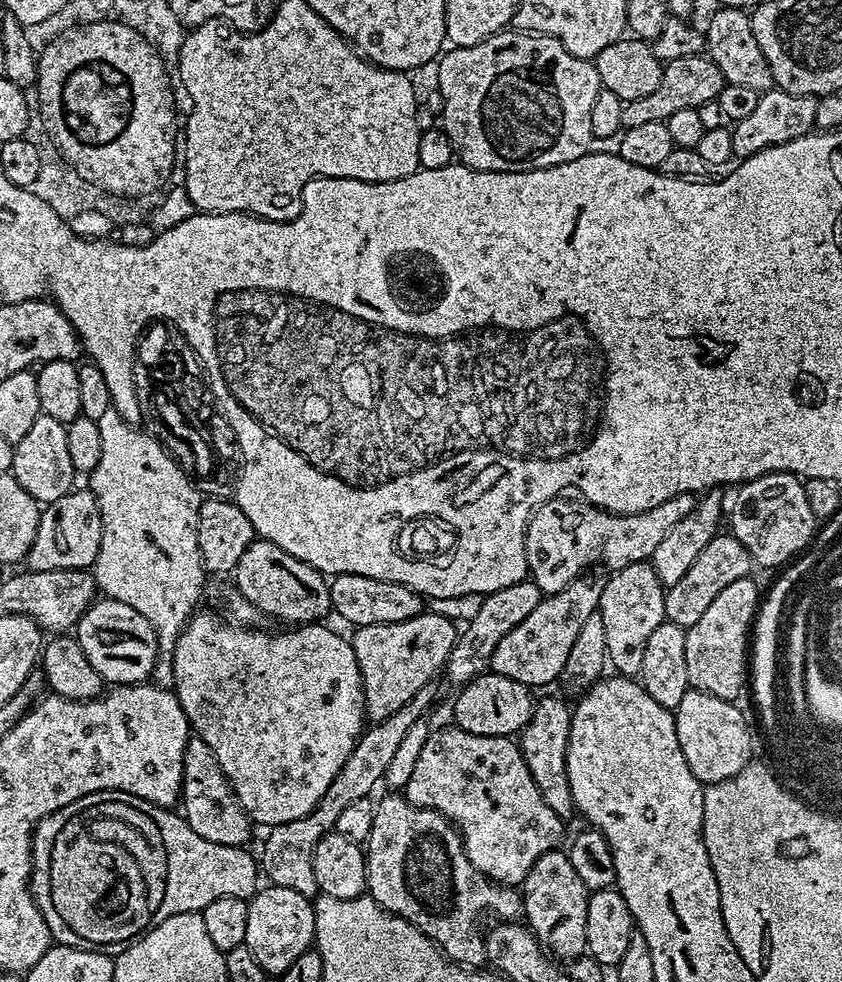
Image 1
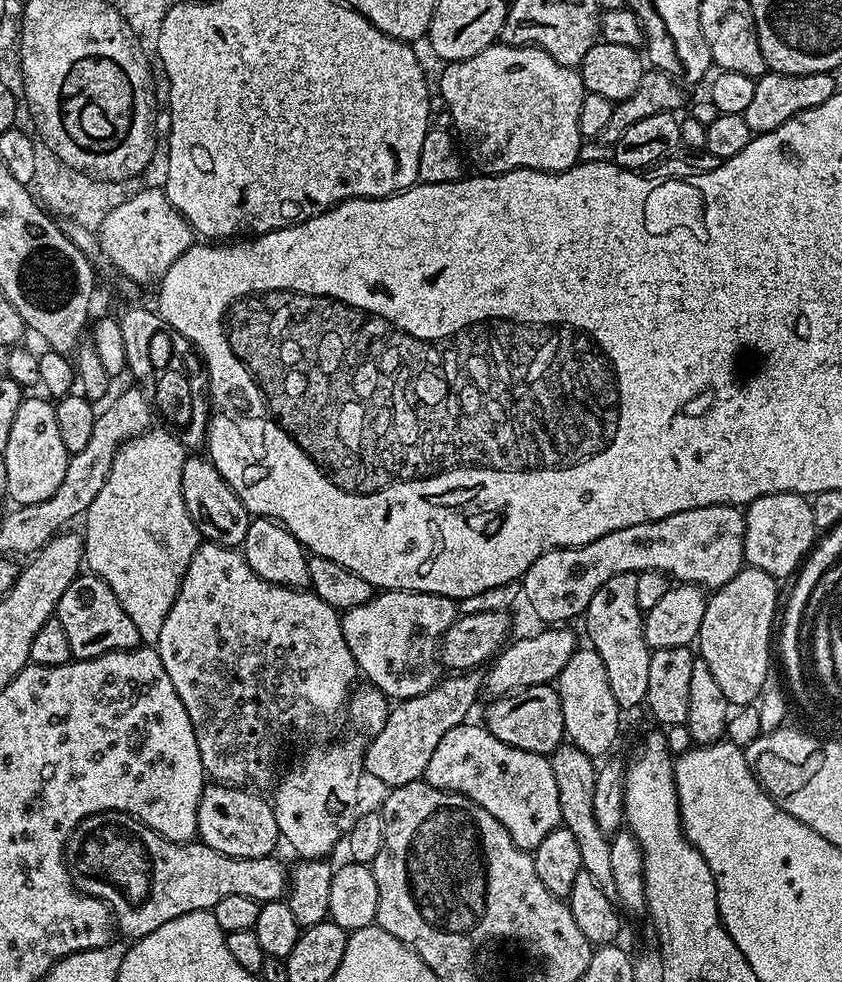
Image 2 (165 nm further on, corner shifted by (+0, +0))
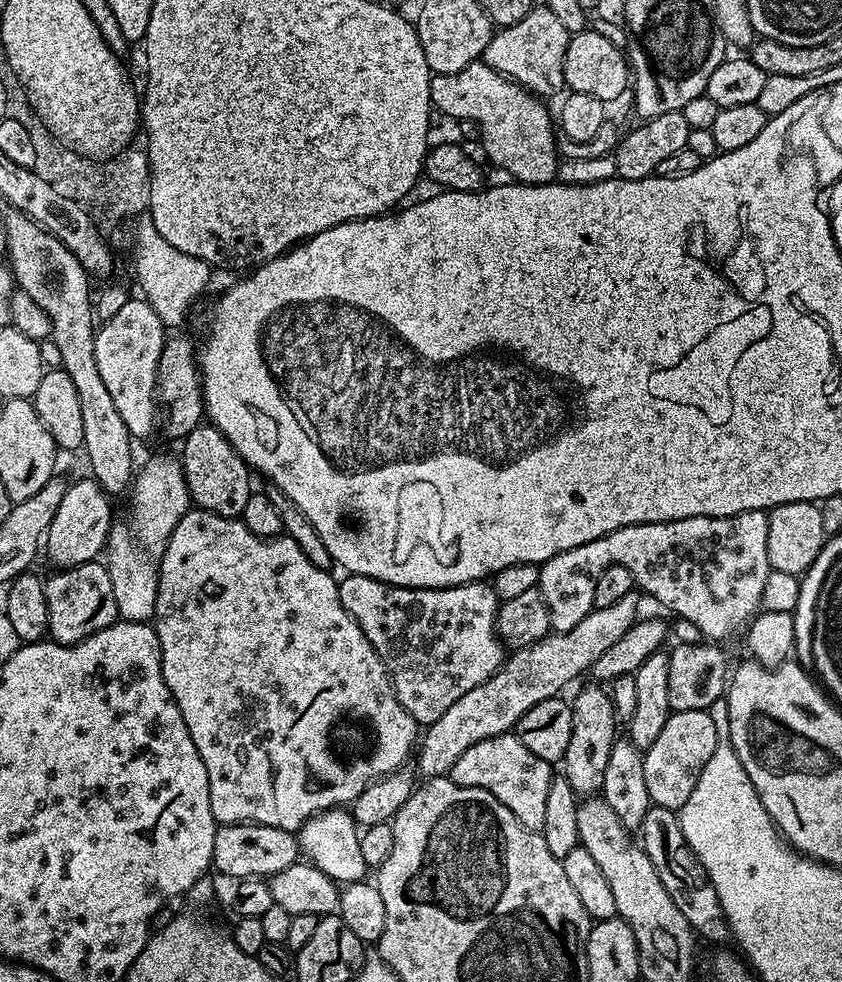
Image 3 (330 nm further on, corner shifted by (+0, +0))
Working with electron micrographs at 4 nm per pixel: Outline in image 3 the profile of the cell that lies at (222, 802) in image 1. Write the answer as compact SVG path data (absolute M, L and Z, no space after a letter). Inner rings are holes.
M221 824L214 834L212 863L215 871L235 878L267 878L301 859L297 833L261 824Z

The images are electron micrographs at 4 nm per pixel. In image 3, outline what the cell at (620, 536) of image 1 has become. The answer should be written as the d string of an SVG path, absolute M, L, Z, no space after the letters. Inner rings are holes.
M764 510L743 512L737 516L695 516L694 518L682 518L681 520L658 522L657 524L631 524L625 528L614 530L602 538L594 538L594 542L586 542L582 546L574 546L574 550L562 550L562 554L554 554L554 558L550 558L545 564L539 565L540 582L538 587L542 598L546 602L546 610L550 614L552 632L569 632L574 630L574 626L578 626L578 622L582 622L582 618L586 618L586 614L592 611L594 607L594 586L598 586L598 578L602 578L602 570L617 564L618 566L626 566L636 580L639 591L644 594L649 592L662 607L669 608L673 612L673 617L680 617L689 622L694 622L694 625L700 629L702 636L709 641L725 642L724 640L730 639L740 627L741 631L761 611L760 599L762 598L762 590L766 590L766 578L770 571L768 554L766 552L767 530L768 512Z

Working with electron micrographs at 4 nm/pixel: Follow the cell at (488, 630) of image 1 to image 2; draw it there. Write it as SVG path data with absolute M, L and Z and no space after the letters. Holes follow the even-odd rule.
M464 670L459 674L445 675L430 690L426 690L426 694L393 703L386 718L386 726L382 726L382 730L369 739L364 748L365 773L381 780L388 790L421 779L430 757L438 747L438 741L449 730L454 730L454 726L469 719L468 711L475 706L480 692L482 696L481 673Z

